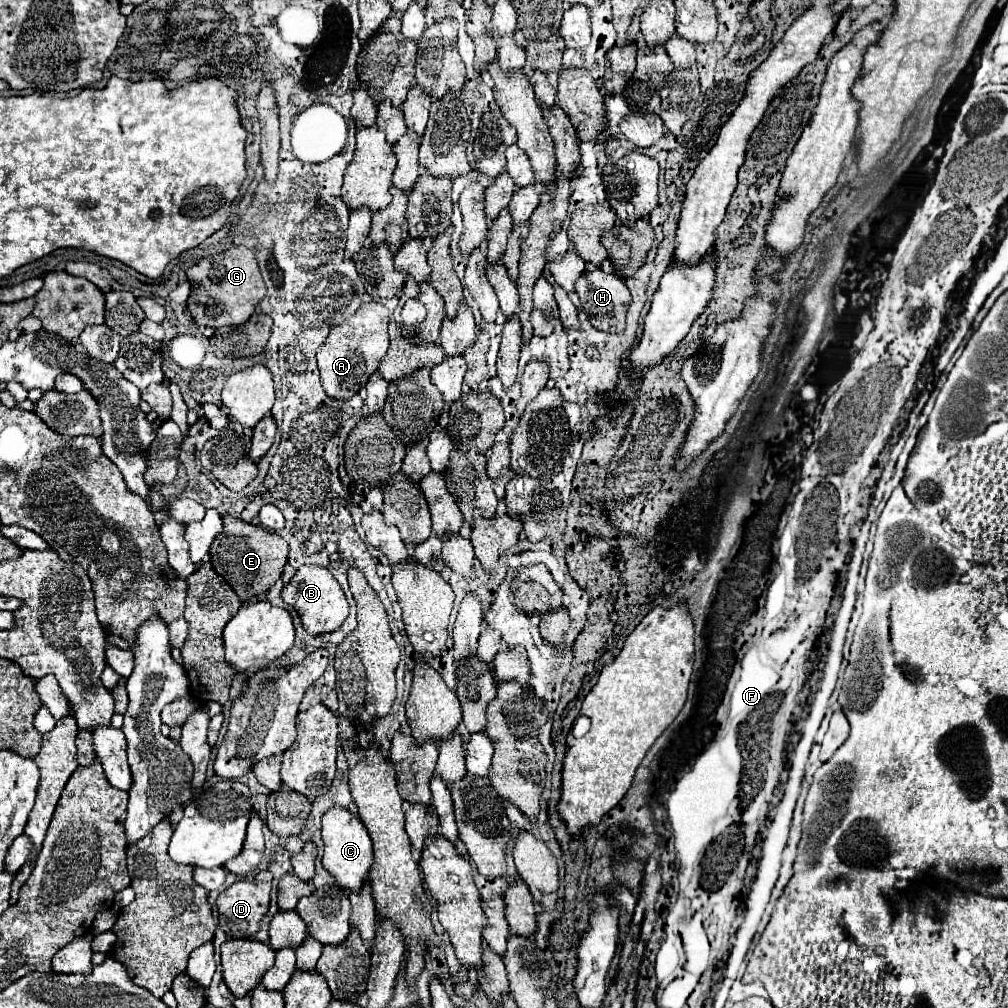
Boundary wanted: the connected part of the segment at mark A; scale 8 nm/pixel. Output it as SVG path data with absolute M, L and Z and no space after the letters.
M366 302L342 326L330 330L326 342L318 348L316 360L322 378L322 388L330 398L348 400L360 392L378 370L378 364L388 350L388 308L378 302Z

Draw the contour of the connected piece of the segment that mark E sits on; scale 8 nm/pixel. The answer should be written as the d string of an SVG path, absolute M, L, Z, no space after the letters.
M224 516L224 530L218 534L210 548L210 562L214 570L234 588L242 602L264 594L282 576L284 564L288 560L288 542L276 534L262 530L262 526L252 526L244 520Z

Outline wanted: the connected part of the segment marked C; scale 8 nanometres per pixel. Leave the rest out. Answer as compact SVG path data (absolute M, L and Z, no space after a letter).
M330 808L322 816L322 840L324 840L324 854L322 854L322 866L334 876L336 884L348 892L360 892L364 886L364 880L368 878L370 866L372 866L372 840L368 836L368 830L362 826L360 818L346 808Z

